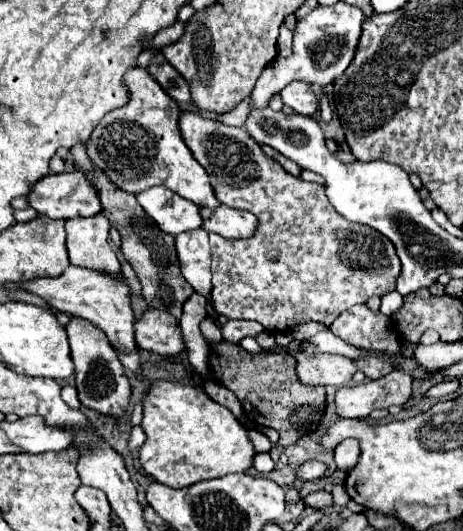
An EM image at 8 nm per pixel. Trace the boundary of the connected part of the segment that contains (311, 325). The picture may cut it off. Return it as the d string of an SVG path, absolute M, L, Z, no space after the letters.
M306 322L306 324L294 326L294 328L292 328L292 334L294 334L296 340L308 340L308 338L312 338L314 334L322 332L324 328L326 328L326 326L320 326L318 322Z

